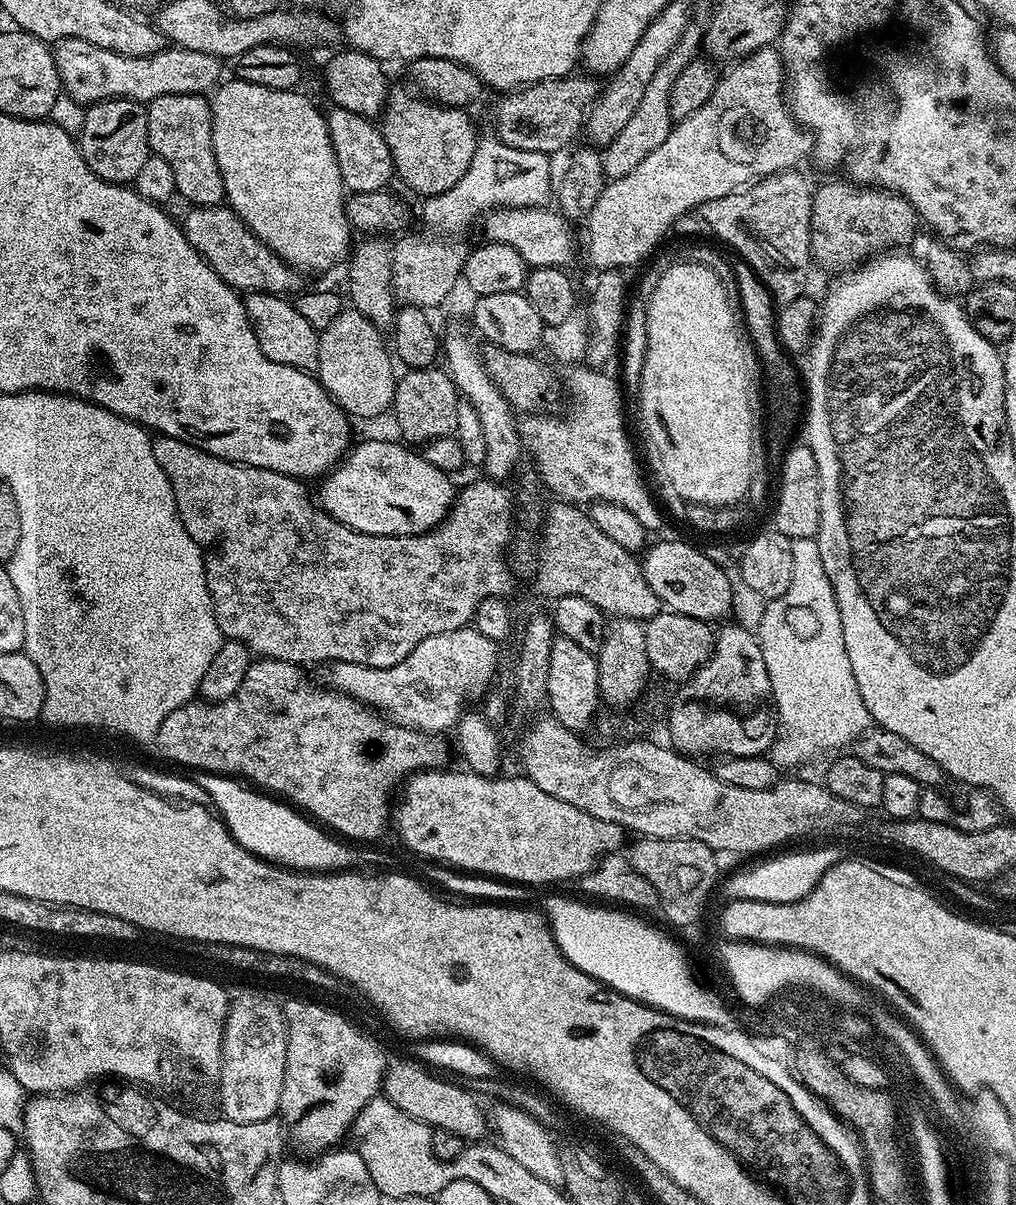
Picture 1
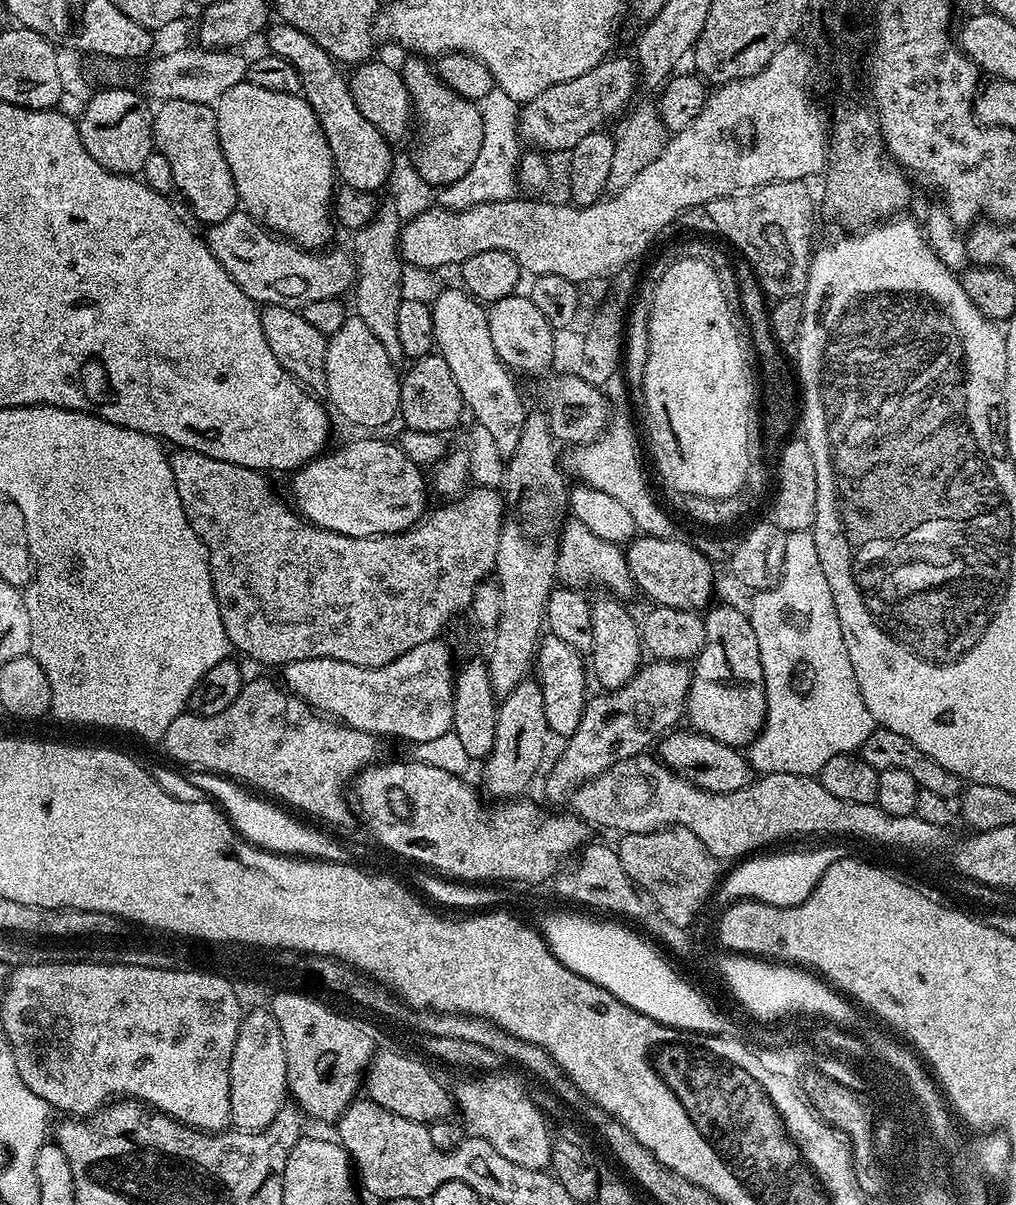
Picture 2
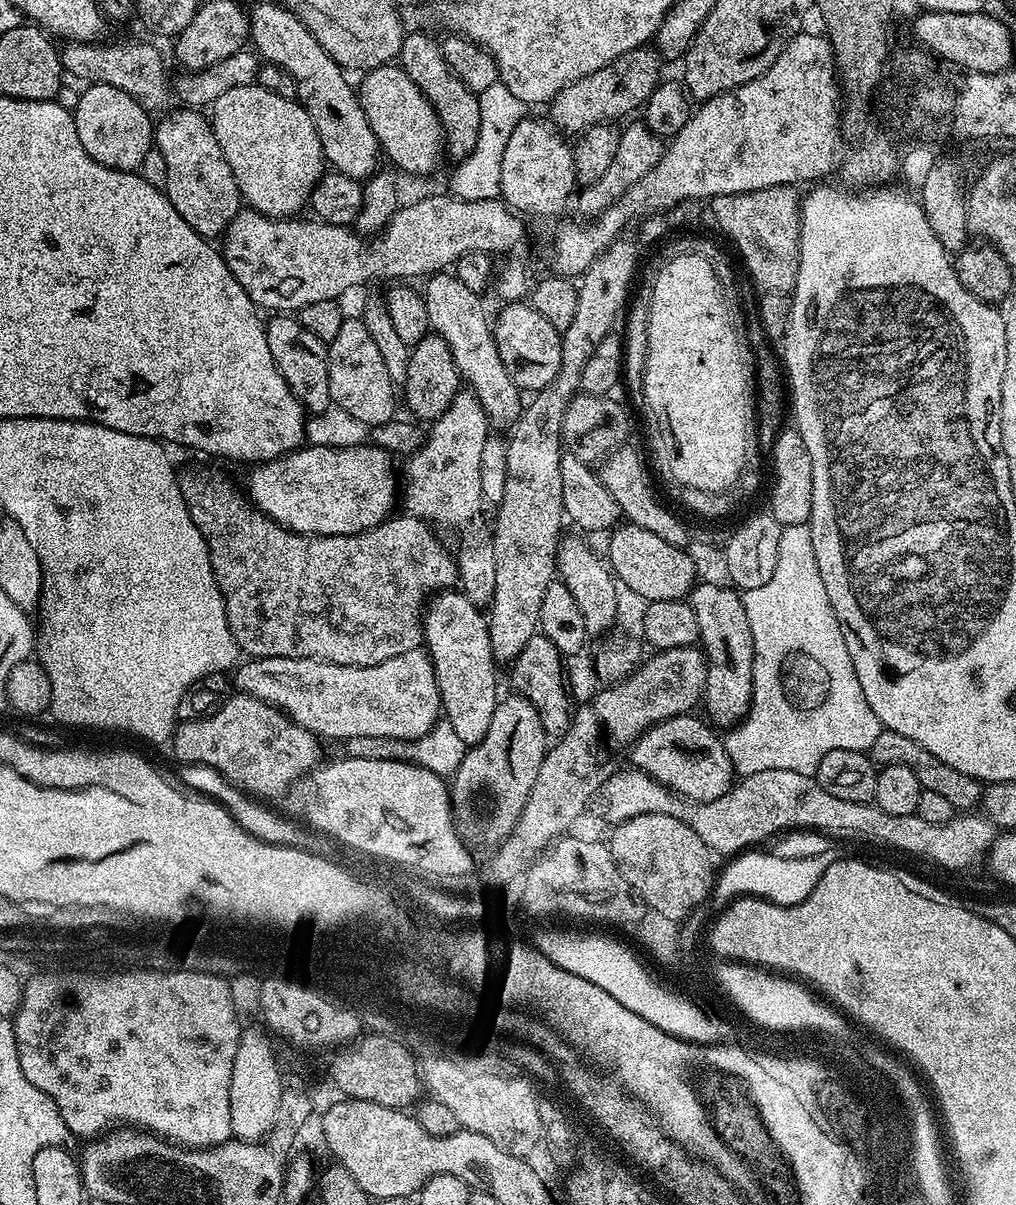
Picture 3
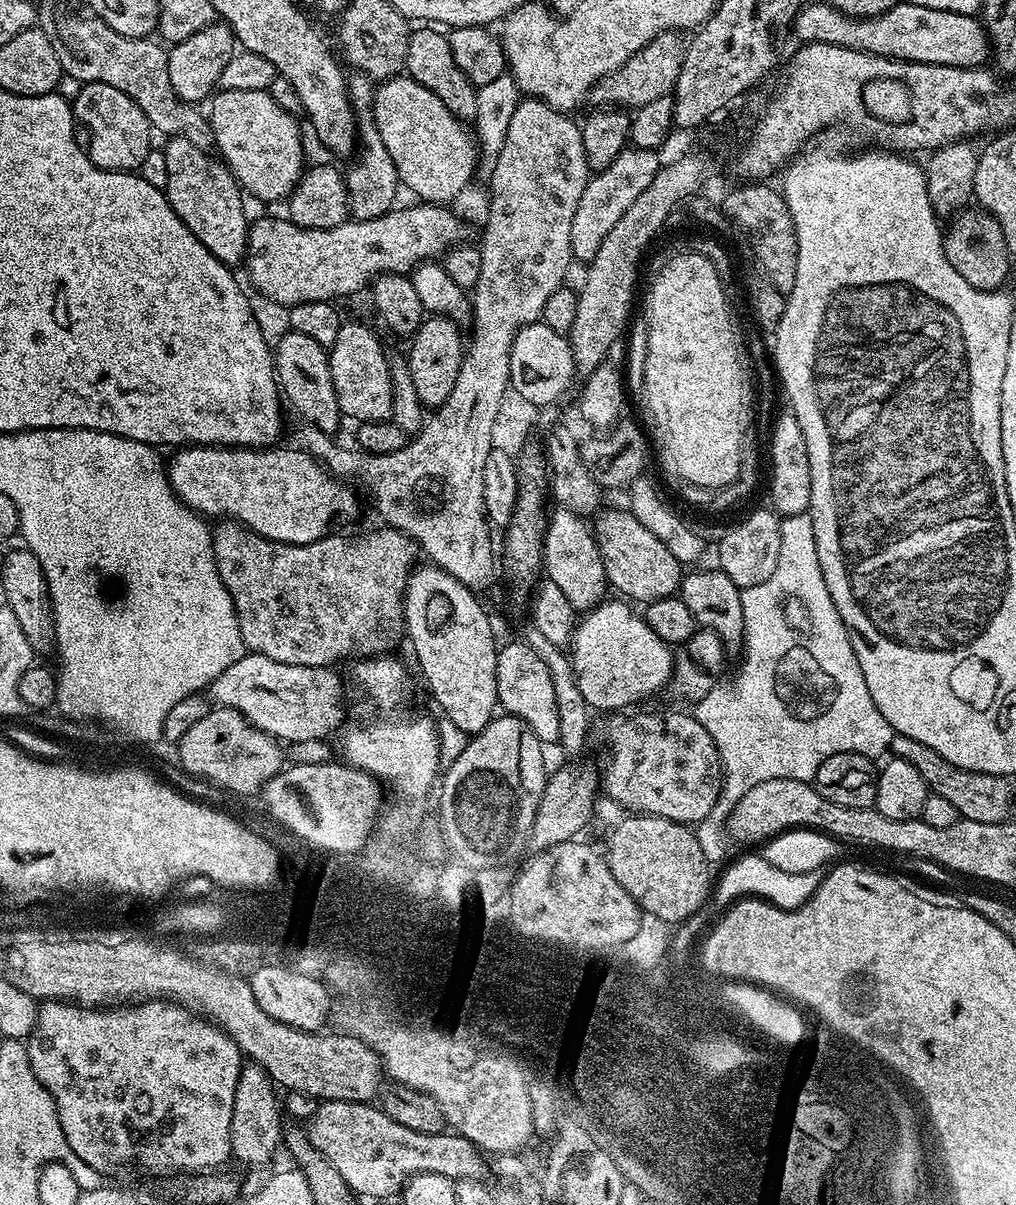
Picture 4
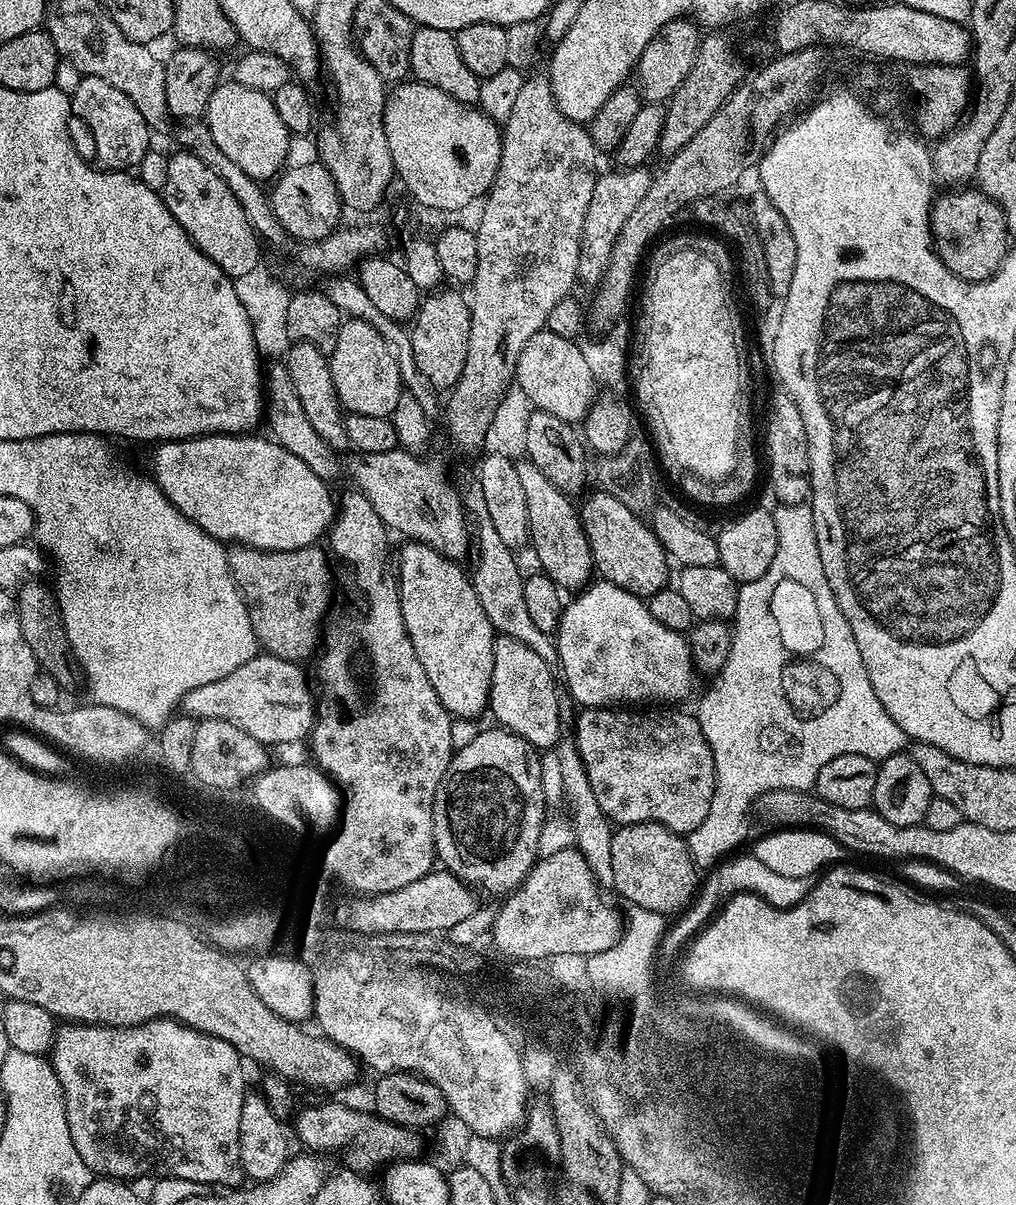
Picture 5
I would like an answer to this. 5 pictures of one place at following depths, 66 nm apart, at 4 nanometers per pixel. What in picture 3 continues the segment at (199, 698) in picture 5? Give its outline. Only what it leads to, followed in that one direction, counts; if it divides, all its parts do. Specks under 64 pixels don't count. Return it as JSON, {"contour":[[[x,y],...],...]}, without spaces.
{"contour":[[[423,647],[415,648],[414,650],[406,650],[406,654],[398,654],[398,658],[390,658],[386,662],[382,662],[378,666],[342,666],[334,662],[326,662],[325,660],[311,660],[310,658],[268,658],[262,659],[260,657],[249,659],[245,661],[244,665],[241,663],[237,667],[236,680],[234,676],[234,684],[241,693],[245,695],[258,697],[259,700],[266,701],[269,705],[277,708],[282,713],[285,713],[293,724],[302,726],[306,730],[310,730],[317,738],[328,740],[348,740],[344,742],[360,742],[363,736],[369,736],[369,741],[372,742],[416,742],[419,736],[424,736],[436,724],[436,719],[439,721],[442,716],[442,709],[440,706],[440,691],[438,690],[438,682],[434,674],[434,666],[432,665],[432,658],[428,655]]]}

